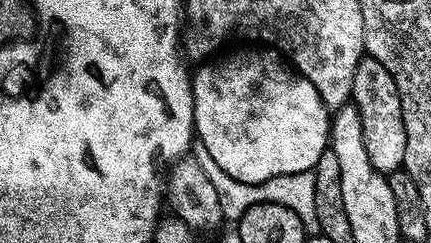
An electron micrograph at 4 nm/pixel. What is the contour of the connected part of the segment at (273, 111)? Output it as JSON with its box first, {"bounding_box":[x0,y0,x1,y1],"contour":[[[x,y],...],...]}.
{"bounding_box":[190,48,331,184],"contour":[[[242,48],[235,49],[227,58],[219,57],[217,60],[207,61],[197,71],[192,74],[190,87],[192,88],[192,100],[194,101],[194,133],[197,141],[202,141],[202,146],[206,149],[206,154],[211,158],[213,165],[218,167],[234,177],[238,181],[244,181],[252,184],[266,181],[266,176],[276,178],[278,176],[288,176],[296,172],[313,170],[314,165],[320,160],[320,156],[328,149],[330,140],[331,111],[324,104],[320,92],[306,77],[297,70],[289,61],[282,65],[282,72],[266,72],[266,56],[242,56]]]}

